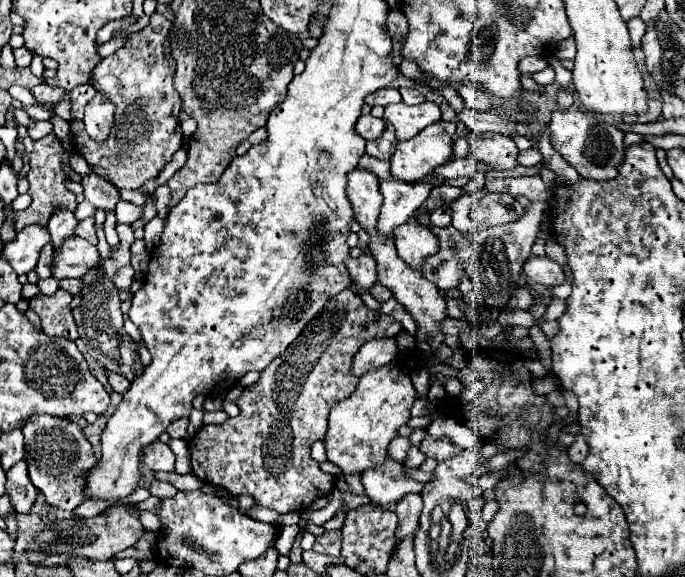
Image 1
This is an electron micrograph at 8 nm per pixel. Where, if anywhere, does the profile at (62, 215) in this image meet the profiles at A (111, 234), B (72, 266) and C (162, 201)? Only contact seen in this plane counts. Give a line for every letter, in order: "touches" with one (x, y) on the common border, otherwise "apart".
A: apart
B: touches (63, 241)
C: apart

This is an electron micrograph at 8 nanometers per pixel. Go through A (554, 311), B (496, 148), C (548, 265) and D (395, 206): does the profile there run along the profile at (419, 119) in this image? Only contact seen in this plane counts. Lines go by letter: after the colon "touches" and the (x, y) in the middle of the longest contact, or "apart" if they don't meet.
A: apart
B: apart
C: apart
D: apart

